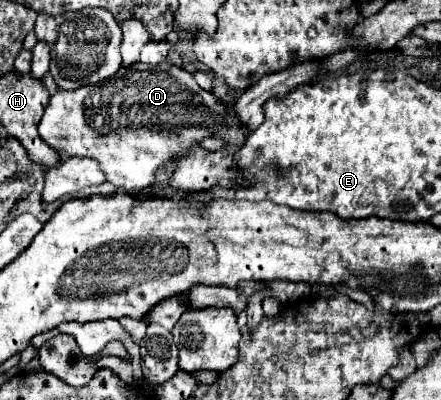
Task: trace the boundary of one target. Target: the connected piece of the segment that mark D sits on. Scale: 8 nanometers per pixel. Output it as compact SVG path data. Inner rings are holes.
M139 61L133 67L121 67L117 75L109 77L109 81L101 81L99 85L85 85L75 91L57 91L39 121L39 135L65 157L97 159L103 173L107 175L107 181L129 193L153 185L155 171L169 161L177 161L175 171L169 179L173 191L205 191L213 185L245 185L239 169L233 163L233 153L245 141L241 123L237 121L237 117L233 117L231 109L225 103L217 101L209 91L203 91L191 73L179 67L169 67L165 61L161 65L147 65ZM219 129L229 129L229 149L215 153L199 149L197 143L207 135L215 135Z

